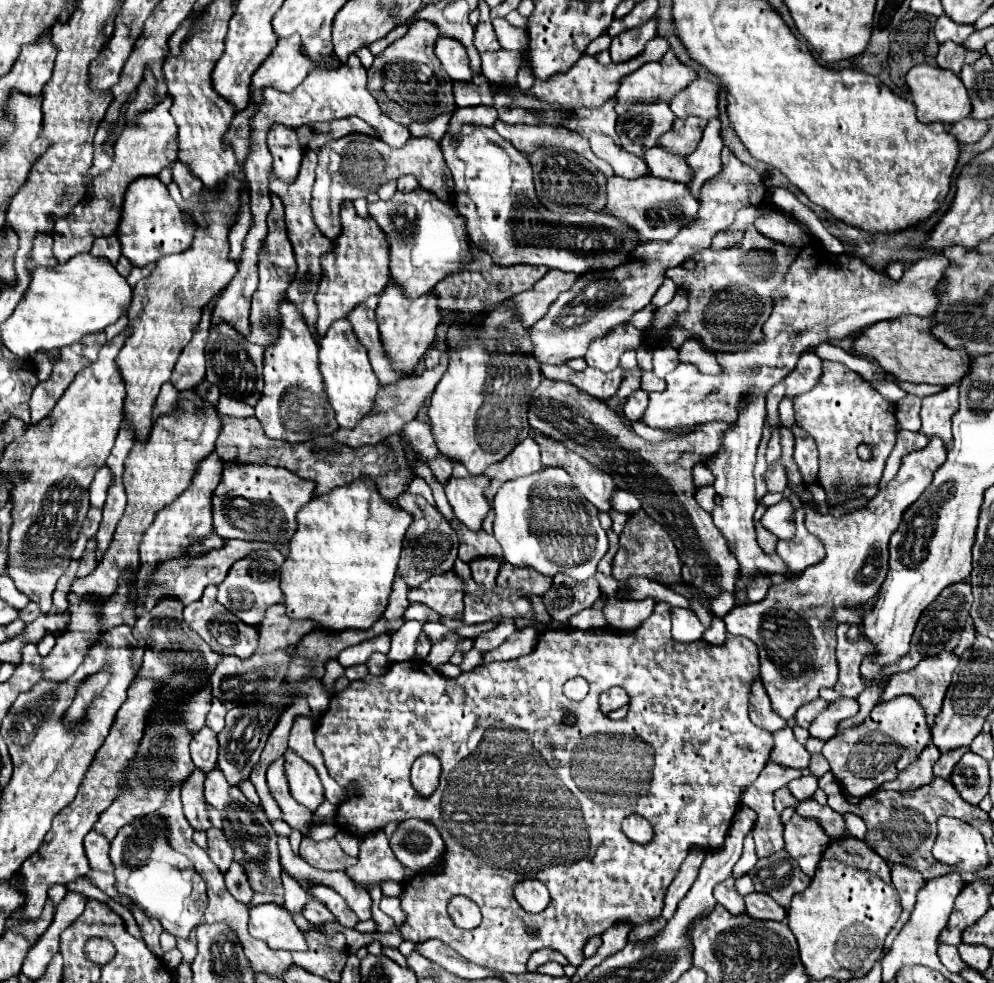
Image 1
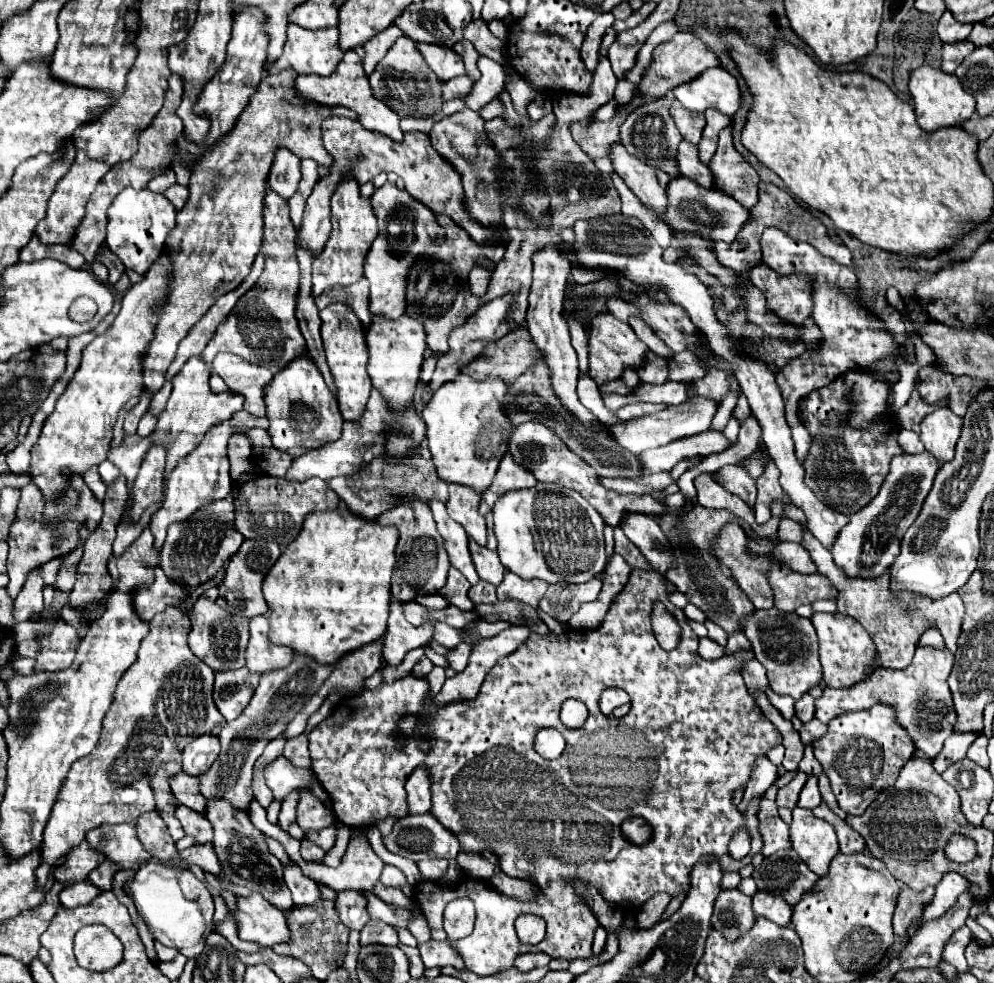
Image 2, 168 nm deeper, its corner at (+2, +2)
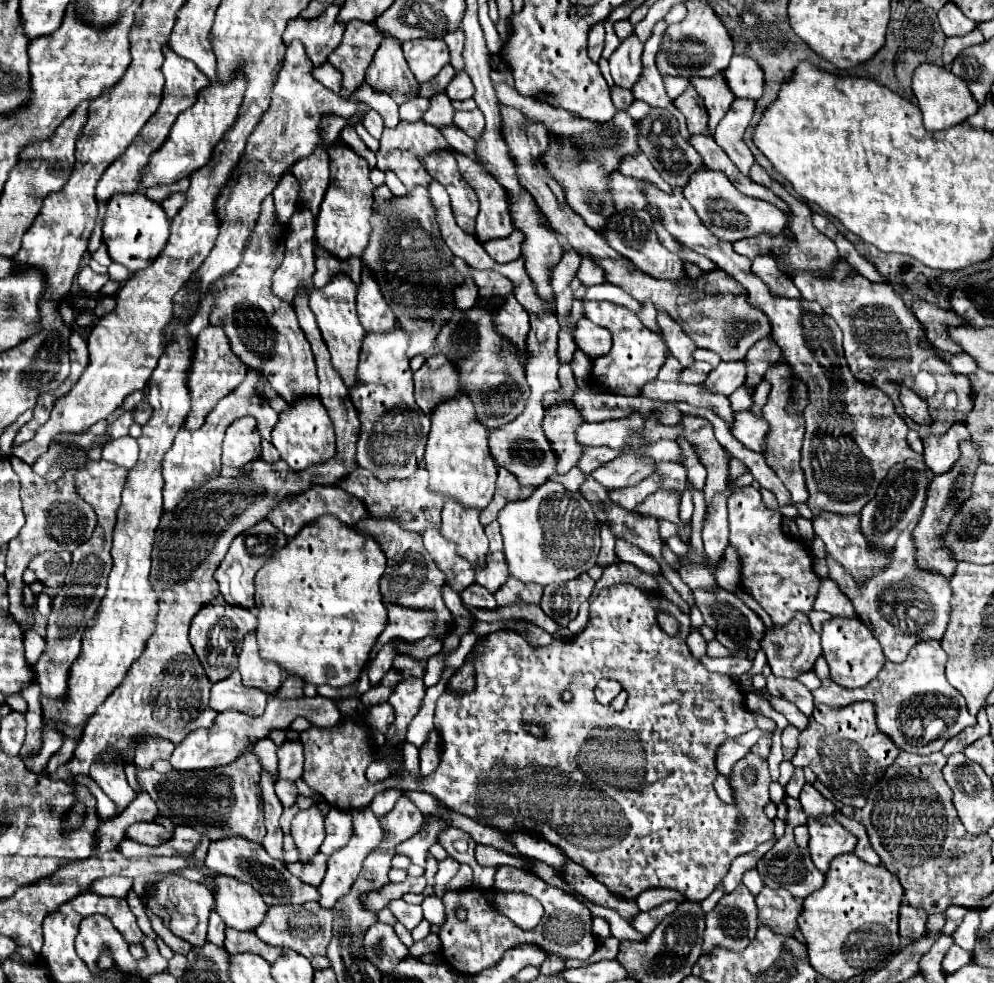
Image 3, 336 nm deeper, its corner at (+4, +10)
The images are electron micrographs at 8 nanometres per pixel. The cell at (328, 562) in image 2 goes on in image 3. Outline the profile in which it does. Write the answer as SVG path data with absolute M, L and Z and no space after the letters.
M332 514L320 516L316 522L310 522L308 526L304 526L300 530L300 534L296 534L284 548L280 548L280 552L276 552L256 574L256 606L258 606L258 628L256 628L256 638L258 638L258 646L260 646L260 656L266 660L274 660L278 662L282 668L286 668L292 674L302 676L306 682L312 682L316 686L320 684L330 684L330 686L346 686L358 680L368 654L376 642L376 638L380 636L380 632L384 630L388 618L386 618L386 606L380 598L380 578L384 574L384 550L380 550L380 544L370 536L370 534L360 534L356 528L344 526L344 522L340 522L340 518L334 518Z

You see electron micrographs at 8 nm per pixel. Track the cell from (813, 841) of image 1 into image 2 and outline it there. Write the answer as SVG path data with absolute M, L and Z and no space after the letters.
M796 806L792 814L792 848L800 854L804 864L814 874L826 876L830 860L840 852L834 828L828 822L818 820L810 810L802 810Z

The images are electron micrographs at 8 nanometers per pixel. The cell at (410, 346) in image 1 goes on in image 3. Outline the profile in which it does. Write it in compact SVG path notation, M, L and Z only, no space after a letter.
M396 326L396 330L388 334L366 334L360 352L358 382L350 390L350 400L354 402L362 424L356 462L382 482L412 476L424 458L424 446L430 430L428 416L414 402L412 370L406 354L408 342L410 334L402 326Z

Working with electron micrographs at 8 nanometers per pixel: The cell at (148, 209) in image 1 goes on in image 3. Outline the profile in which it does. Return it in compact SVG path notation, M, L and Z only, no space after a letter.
M114 194L108 200L108 210L104 216L104 228L102 238L108 246L108 254L112 260L124 264L130 272L142 270L154 262L154 258L160 254L160 250L168 242L170 234L170 218L164 212L162 204L152 202L144 194Z

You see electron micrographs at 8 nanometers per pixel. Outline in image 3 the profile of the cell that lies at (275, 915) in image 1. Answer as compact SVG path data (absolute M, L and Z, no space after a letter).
M218 876L216 912L222 916L228 928L234 930L256 930L268 912L266 902L258 890L232 876Z

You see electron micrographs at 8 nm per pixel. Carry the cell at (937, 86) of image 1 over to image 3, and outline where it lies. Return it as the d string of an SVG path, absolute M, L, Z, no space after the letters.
M920 64L914 70L912 76L912 92L918 98L918 108L924 116L924 128L930 132L938 132L944 128L950 128L954 124L964 122L968 116L976 114L978 102L972 98L968 86L962 82L962 78L956 78L950 70L936 66L936 64Z

